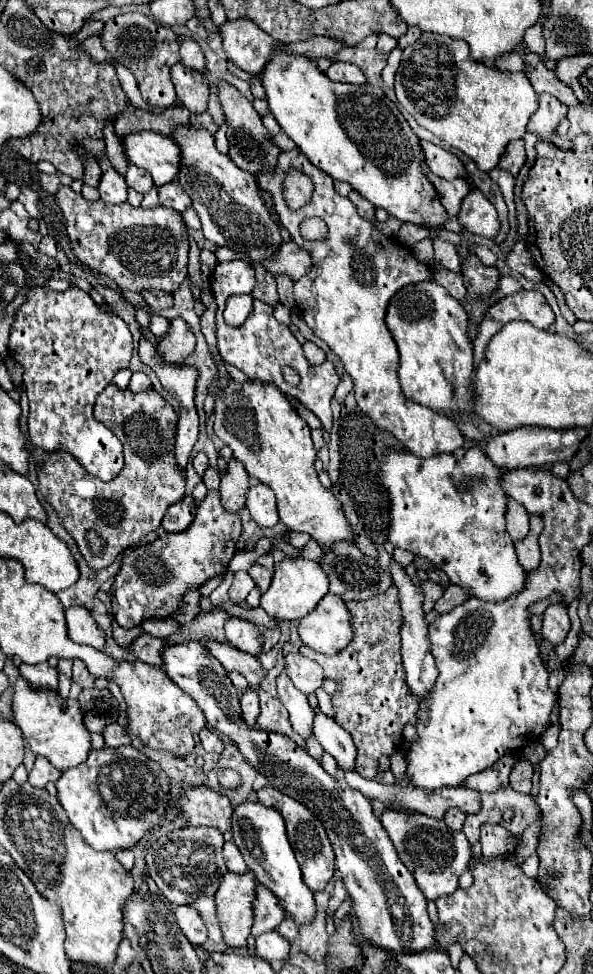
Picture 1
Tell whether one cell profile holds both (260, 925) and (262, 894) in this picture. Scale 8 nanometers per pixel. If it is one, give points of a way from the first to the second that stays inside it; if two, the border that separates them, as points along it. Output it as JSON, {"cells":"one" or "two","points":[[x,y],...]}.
{"cells":"one","points":[[260,910]]}

